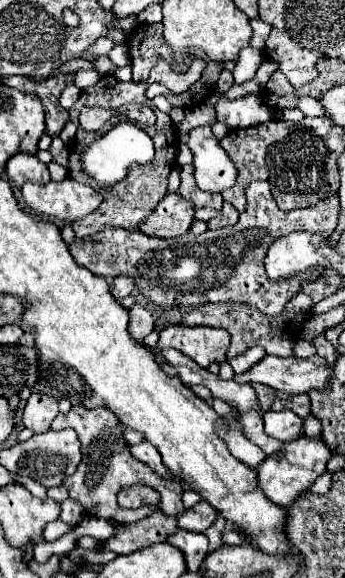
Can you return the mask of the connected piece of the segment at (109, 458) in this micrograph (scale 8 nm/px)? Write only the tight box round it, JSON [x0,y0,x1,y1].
[50,406,184,524]

